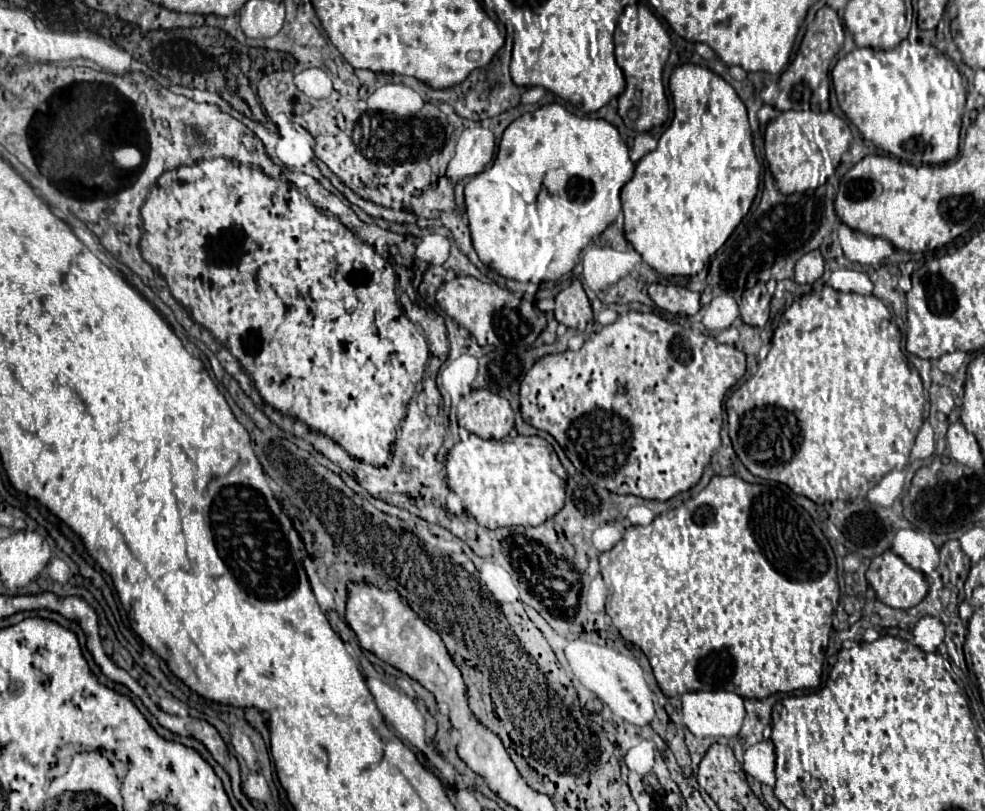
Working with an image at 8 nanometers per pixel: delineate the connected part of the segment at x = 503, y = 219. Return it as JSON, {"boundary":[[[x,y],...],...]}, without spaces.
{"boundary":[[[546,104],[514,120],[498,146],[492,168],[468,180],[466,214],[478,258],[504,278],[518,282],[558,280],[578,264],[580,250],[622,212],[620,190],[634,176],[634,162],[616,126],[602,118],[578,118],[560,104]]]}

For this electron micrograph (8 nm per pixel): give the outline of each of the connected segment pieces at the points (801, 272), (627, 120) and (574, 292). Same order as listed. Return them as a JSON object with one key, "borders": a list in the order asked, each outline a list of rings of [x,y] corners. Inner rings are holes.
{"borders":[[[[812,250],[808,254],[804,254],[798,262],[796,262],[796,276],[794,282],[798,284],[812,284],[816,282],[824,272],[824,258],[818,250]]],[[[636,4],[626,6],[622,16],[618,18],[618,26],[614,32],[616,42],[616,62],[624,70],[626,90],[618,98],[618,114],[624,124],[632,130],[650,130],[668,120],[668,100],[662,84],[662,68],[668,60],[672,42],[662,22],[654,16],[648,6]]],[[[574,280],[568,288],[558,292],[554,314],[556,320],[568,328],[574,330],[586,328],[586,324],[592,320],[592,308],[580,280]]]]}

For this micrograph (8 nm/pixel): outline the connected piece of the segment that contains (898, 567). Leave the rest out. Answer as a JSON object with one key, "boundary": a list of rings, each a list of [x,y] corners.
{"boundary":[[[886,550],[870,562],[866,580],[874,588],[878,600],[890,608],[912,608],[928,592],[926,576],[910,568],[892,550]]]}

